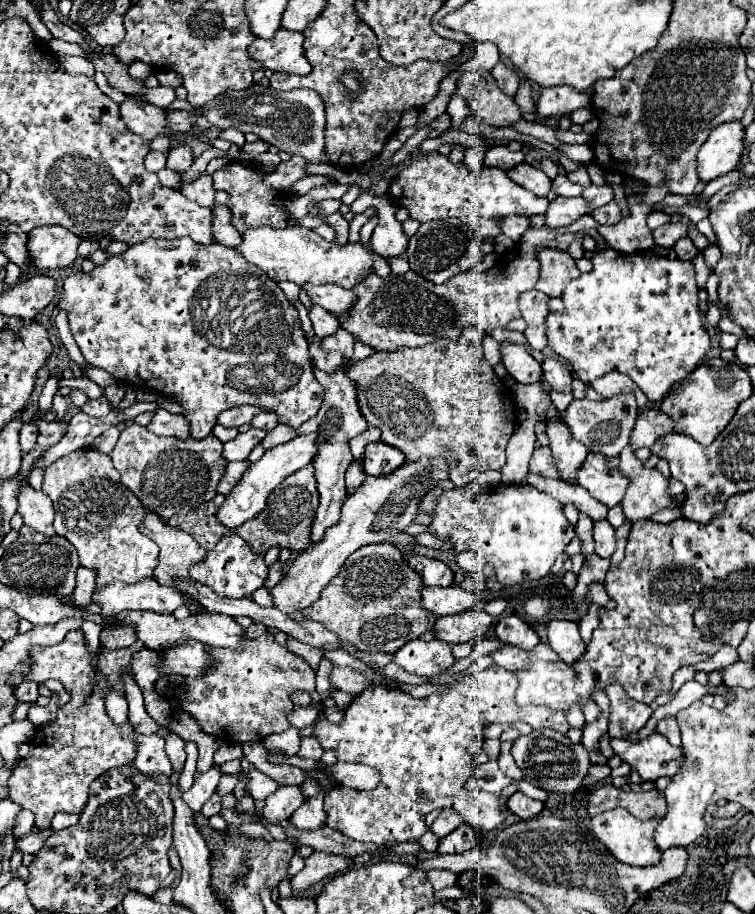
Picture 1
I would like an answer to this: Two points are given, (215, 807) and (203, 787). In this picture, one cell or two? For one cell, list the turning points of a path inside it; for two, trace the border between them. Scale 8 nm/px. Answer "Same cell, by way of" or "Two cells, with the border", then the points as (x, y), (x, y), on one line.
Two cells, with the border (200, 812), (203, 805), (216, 792)

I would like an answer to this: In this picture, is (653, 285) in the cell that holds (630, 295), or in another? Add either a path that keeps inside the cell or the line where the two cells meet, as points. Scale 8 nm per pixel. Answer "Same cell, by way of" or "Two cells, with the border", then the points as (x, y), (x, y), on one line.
Same cell, by way of (642, 286)

